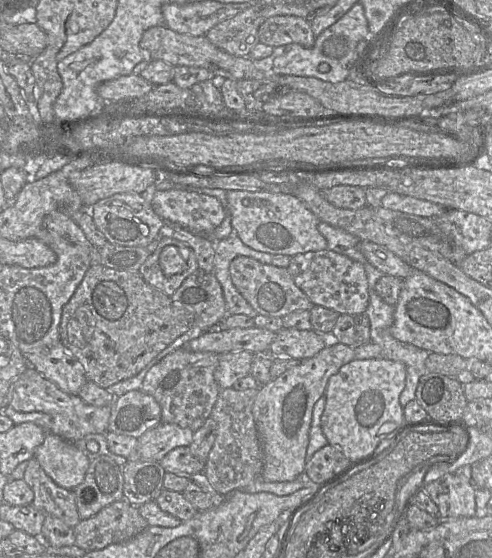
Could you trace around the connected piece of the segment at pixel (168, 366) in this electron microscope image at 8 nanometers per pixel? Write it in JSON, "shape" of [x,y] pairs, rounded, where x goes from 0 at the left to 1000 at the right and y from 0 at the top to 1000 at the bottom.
{"shape":[[[370,622],[305,659],[285,699],[321,720],[327,731],[327,756],[384,767],[392,774],[415,760],[429,744],[449,699],[435,677],[443,636],[431,631],[394,631]]]}

